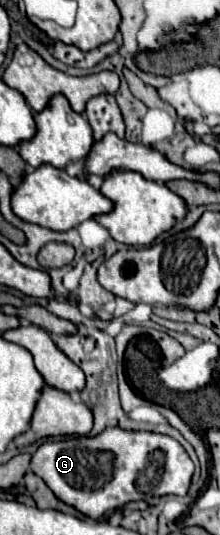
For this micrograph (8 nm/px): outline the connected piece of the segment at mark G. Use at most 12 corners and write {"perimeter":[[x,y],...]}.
{"perimeter":[[105,428],[41,444],[31,470],[87,518],[185,496],[171,436]]}

